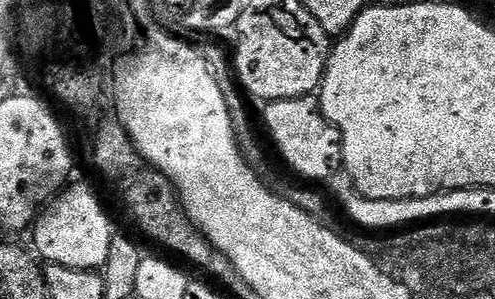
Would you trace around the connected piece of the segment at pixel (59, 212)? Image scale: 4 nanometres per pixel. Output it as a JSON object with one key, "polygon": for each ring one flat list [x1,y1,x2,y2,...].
{"polygon":[[78,183,75,187,67,186,53,200,52,205,41,212,33,231,33,250,43,260,46,258,47,264,55,263,81,271,98,271,105,268,110,242,116,234,115,228,110,228,110,219,106,216,97,193,86,183]]}

